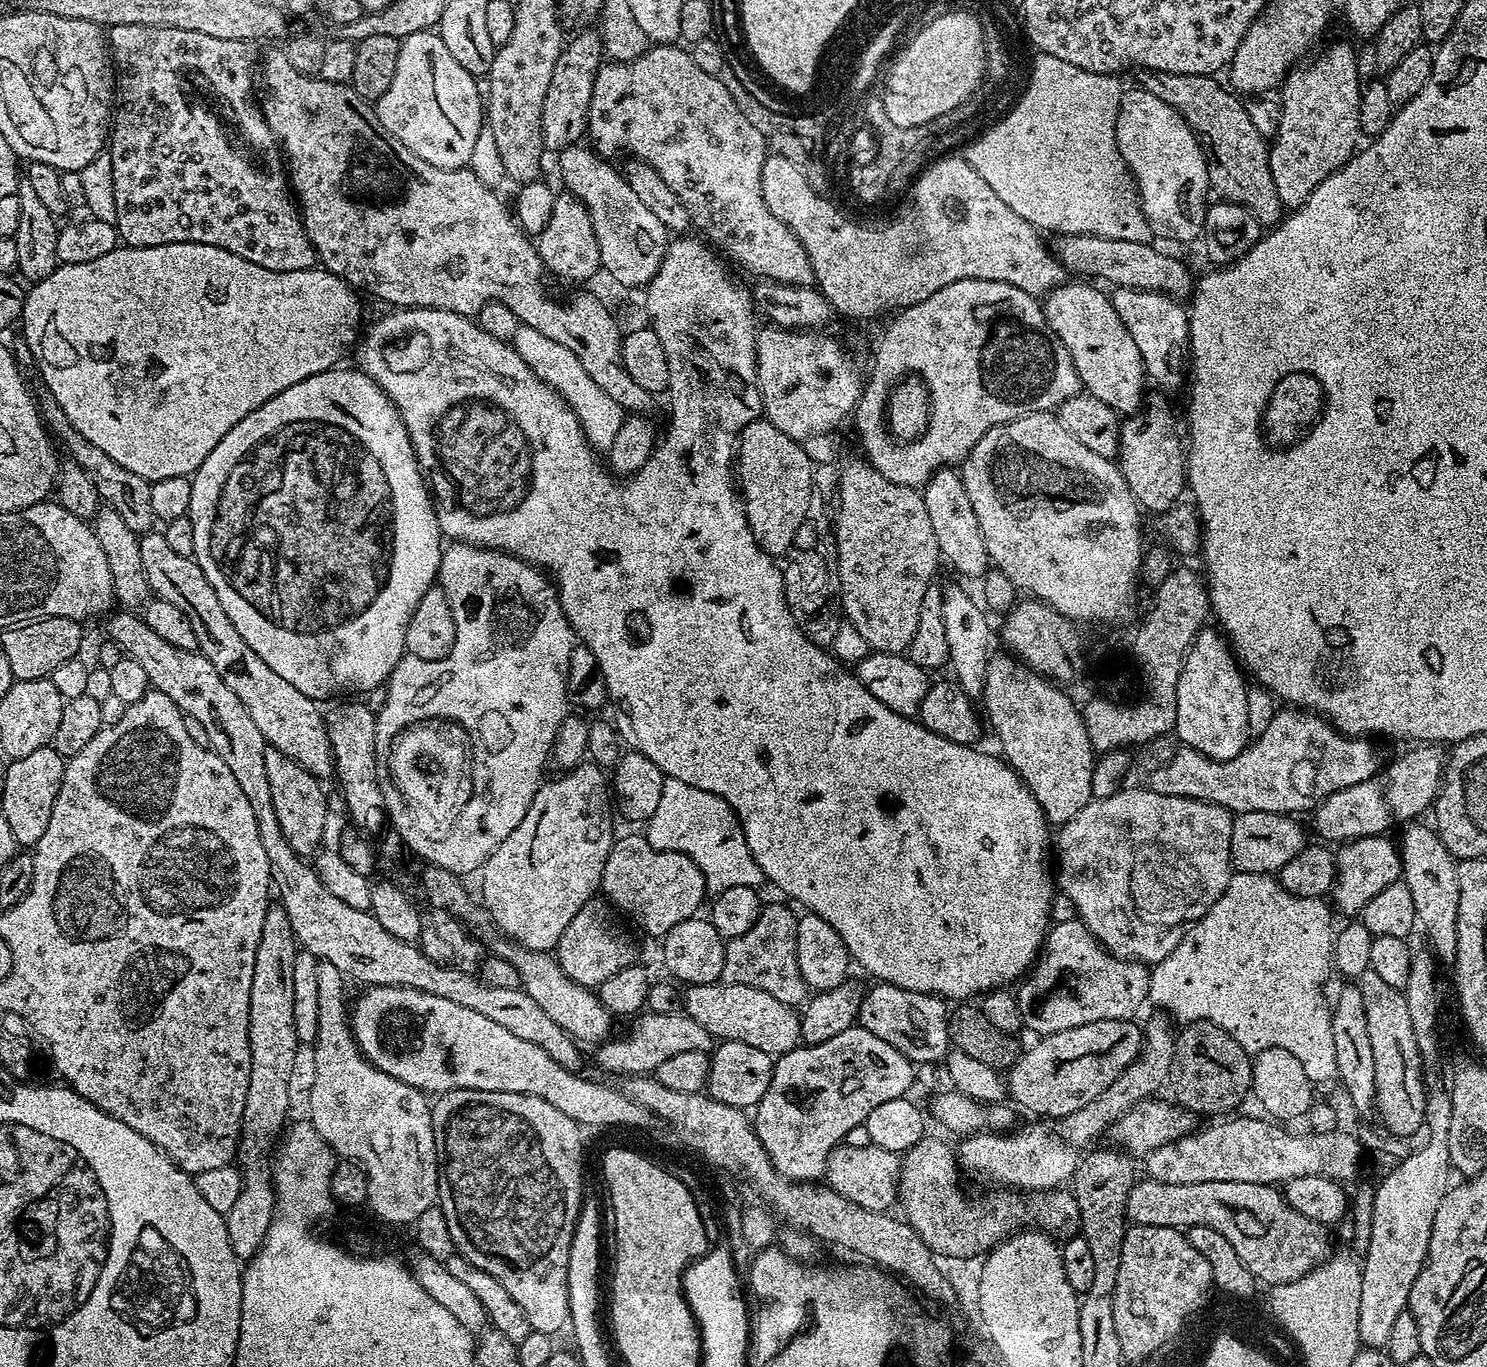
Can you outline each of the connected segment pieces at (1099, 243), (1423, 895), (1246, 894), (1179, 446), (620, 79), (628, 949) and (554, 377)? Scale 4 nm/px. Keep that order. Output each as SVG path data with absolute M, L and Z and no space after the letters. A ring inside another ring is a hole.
M1061 235L1054 244L1054 254L1067 273L1077 272L1077 277L1101 276L1112 286L1138 288L1142 292L1162 292L1173 298L1188 298L1194 292L1192 272L1176 256L1159 252L1151 243L1126 242L1101 236ZM1185 296L1185 297L1184 297Z
M1422 822L1409 823L1405 830L1406 834L1400 843L1402 879L1410 890L1414 901L1417 925L1423 928L1431 946L1434 948L1435 957L1439 958L1446 966L1453 964L1456 948L1456 914L1458 910L1460 880L1456 870L1456 860L1446 850L1433 827L1420 824Z
M1237 871L1228 879L1226 890L1213 900L1216 901L1205 910L1204 917L1185 931L1173 952L1151 969L1149 1001L1169 1013L1177 1012L1184 1022L1214 1022L1250 1054L1270 1047L1292 1052L1314 1084L1335 1081L1332 1013L1329 1005L1324 1005L1324 983L1334 972L1334 927L1325 901L1290 894L1271 875Z
M1152 391L1147 393L1146 406L1121 423L1118 467L1130 494L1145 513L1167 514L1181 503L1180 495L1186 492L1186 444L1180 441L1180 428L1164 397L1167 395Z
M670 44L649 47L646 55L640 56L639 59L633 60L630 64L621 64L619 62L605 63L600 71L596 73L594 90L592 91L590 106L588 107L587 135L590 137L590 140L592 136L592 141L590 141L591 147L601 154L609 154L608 152L612 152L615 148L626 144L633 151L633 155L639 156L641 159L647 161L648 164L654 165L662 174L666 186L670 186L670 190L674 190L674 194L680 199L683 211L688 213L691 223L693 225L696 223L697 226L705 232L703 235L707 237L721 253L729 252L746 271L753 272L754 275L760 276L756 278L774 280L777 284L811 285L814 280L812 262L802 242L793 234L791 228L787 228L774 214L770 214L770 206L766 206L766 202L762 198L762 182L760 179L762 178L762 166L764 165L766 155L765 133L760 133L759 126L752 124L751 118L740 109L739 102L732 97L731 90L728 89L722 81L723 79L721 79L720 76L711 76L703 72L698 66L694 66L694 58L685 51L685 49L683 52L680 46Z
M604 898L588 900L586 906L574 914L554 949L562 970L566 970L570 978L596 990L602 982L606 982L606 978L610 978L610 974L618 974L618 970L626 970L626 966L637 963L636 944L619 918L617 909Z
M521 326L510 342L517 354L526 362L526 366L530 366L532 373L543 384L548 384L568 404L580 420L580 429L583 430L589 445L607 450L626 419L626 413L618 406L618 402L614 402L614 398L610 398L610 394L606 394L606 390L602 390L602 386L598 386L598 382L594 382L594 378L590 378L586 370L582 370L582 362L578 362L578 358L570 354L566 346L558 346L558 342L546 338L546 334L538 334L538 330Z

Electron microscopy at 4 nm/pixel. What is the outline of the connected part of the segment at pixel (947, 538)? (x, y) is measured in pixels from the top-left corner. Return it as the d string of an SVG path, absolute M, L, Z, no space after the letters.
M945 466L932 475L931 481L924 485L922 495L926 502L926 514L930 514L930 526L934 526L934 538L940 547L941 557L956 572L964 576L983 577L989 571L990 561L986 542L982 538L982 526L978 526L978 514L974 514L974 506L970 503L970 494L966 494L966 486L961 473L955 467Z

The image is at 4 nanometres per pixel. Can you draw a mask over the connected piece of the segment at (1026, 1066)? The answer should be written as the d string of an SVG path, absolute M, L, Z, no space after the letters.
M1106 1020L1089 1022L1074 1029L1062 1030L1040 1036L1032 1049L1021 1051L1016 1063L1006 1072L1006 1092L1013 1096L1028 1112L1037 1112L1040 1118L1059 1118L1086 1107L1099 1096L1107 1093L1108 1087L1136 1061L1142 1047L1142 1028L1133 1020Z

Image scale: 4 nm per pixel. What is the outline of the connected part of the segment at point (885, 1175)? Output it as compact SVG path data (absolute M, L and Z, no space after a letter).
M843 1142L836 1145L828 1153L826 1183L842 1198L850 1198L850 1202L858 1202L858 1206L866 1206L866 1210L888 1212L897 1203L900 1185L901 1157L890 1150L882 1150L876 1144L870 1146L850 1146Z

